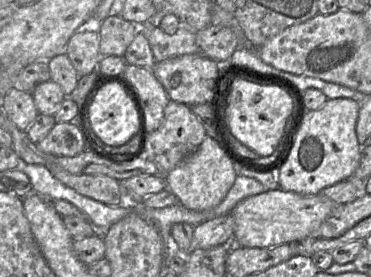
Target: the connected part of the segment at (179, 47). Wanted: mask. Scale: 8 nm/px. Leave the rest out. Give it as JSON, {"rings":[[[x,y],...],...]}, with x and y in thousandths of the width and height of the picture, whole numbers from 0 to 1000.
{"rings":[[[394,79],[375,108],[396,137],[418,224],[501,195],[542,195],[528,155],[528,116],[491,94],[469,123],[450,123],[423,83]]]}

